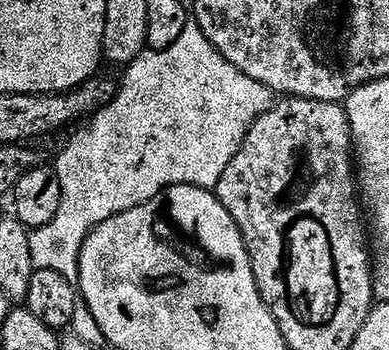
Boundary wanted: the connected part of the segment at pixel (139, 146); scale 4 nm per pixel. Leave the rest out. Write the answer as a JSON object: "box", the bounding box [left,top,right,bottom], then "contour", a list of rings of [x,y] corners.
{"box":[30,25,276,284],"contour":[[[196,25],[186,27],[184,33],[180,33],[180,41],[168,49],[143,51],[125,71],[126,76],[122,83],[120,79],[114,100],[94,112],[89,122],[82,125],[87,127],[79,126],[79,131],[59,153],[56,170],[62,190],[60,209],[56,209],[56,217],[52,217],[48,225],[30,232],[35,268],[40,271],[52,269],[68,277],[72,284],[78,281],[80,249],[98,226],[128,209],[136,209],[136,205],[152,201],[152,197],[167,187],[217,188],[220,177],[224,177],[224,169],[232,165],[232,157],[236,157],[240,145],[244,145],[250,126],[276,102],[275,92],[236,69],[236,65],[229,63]]]}

